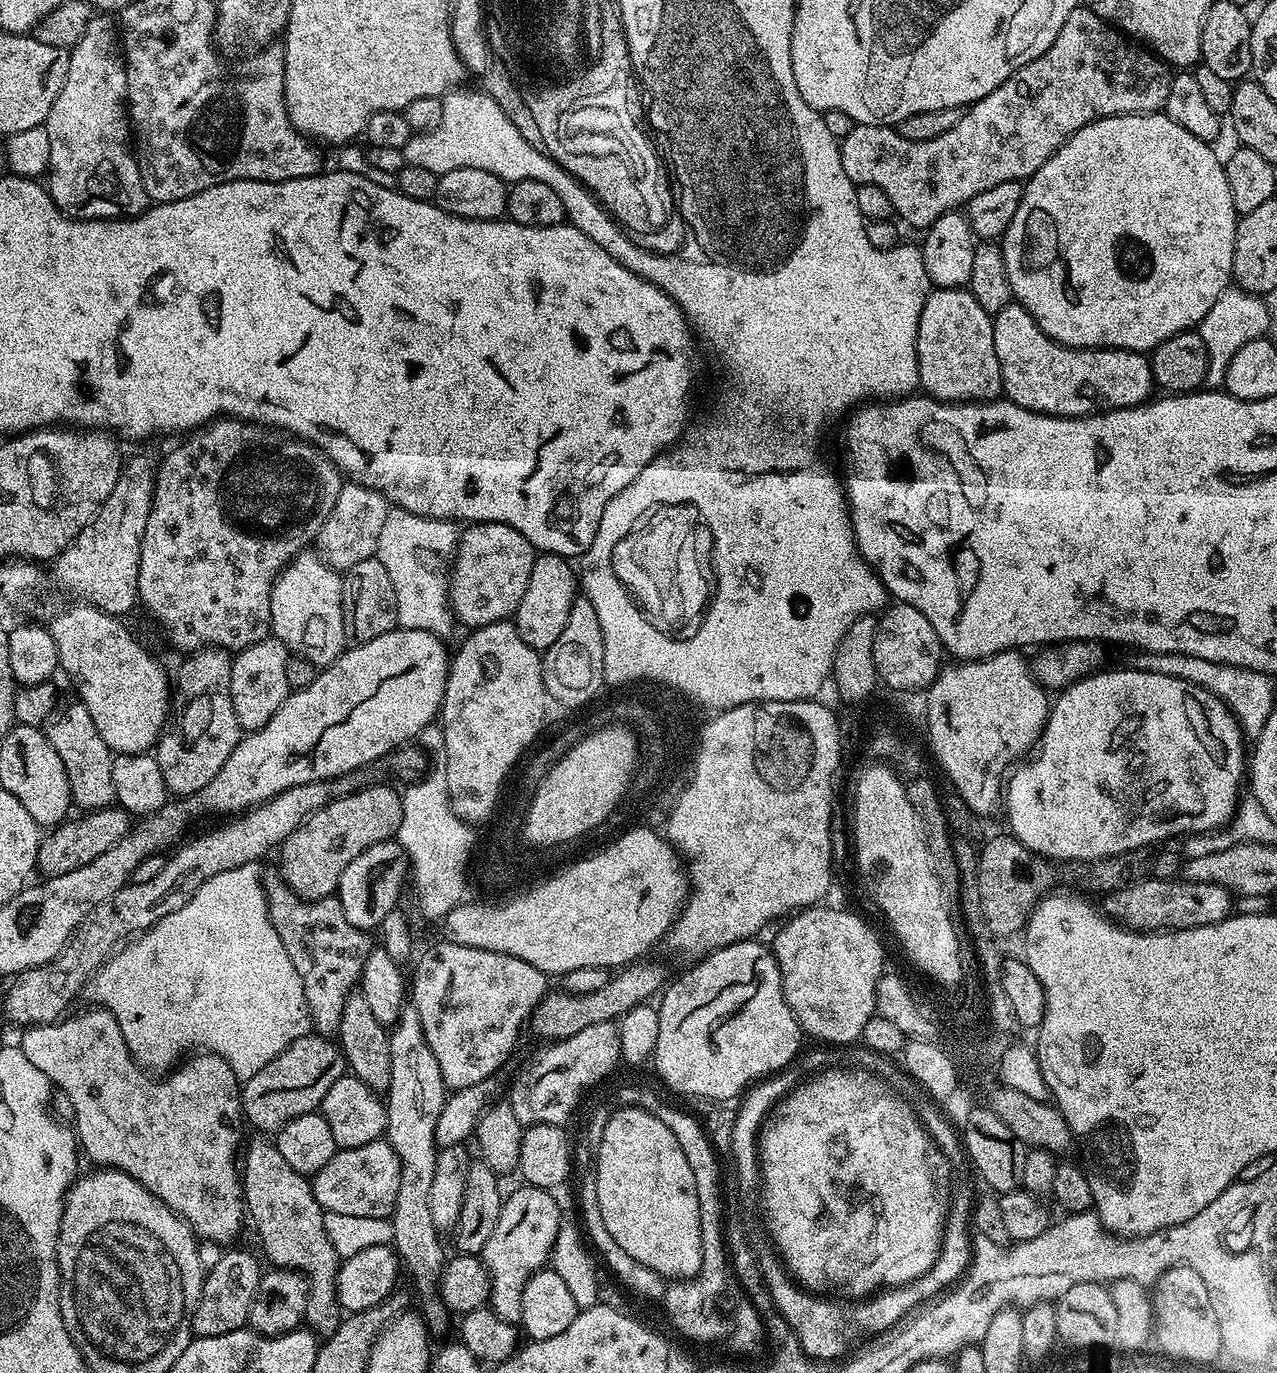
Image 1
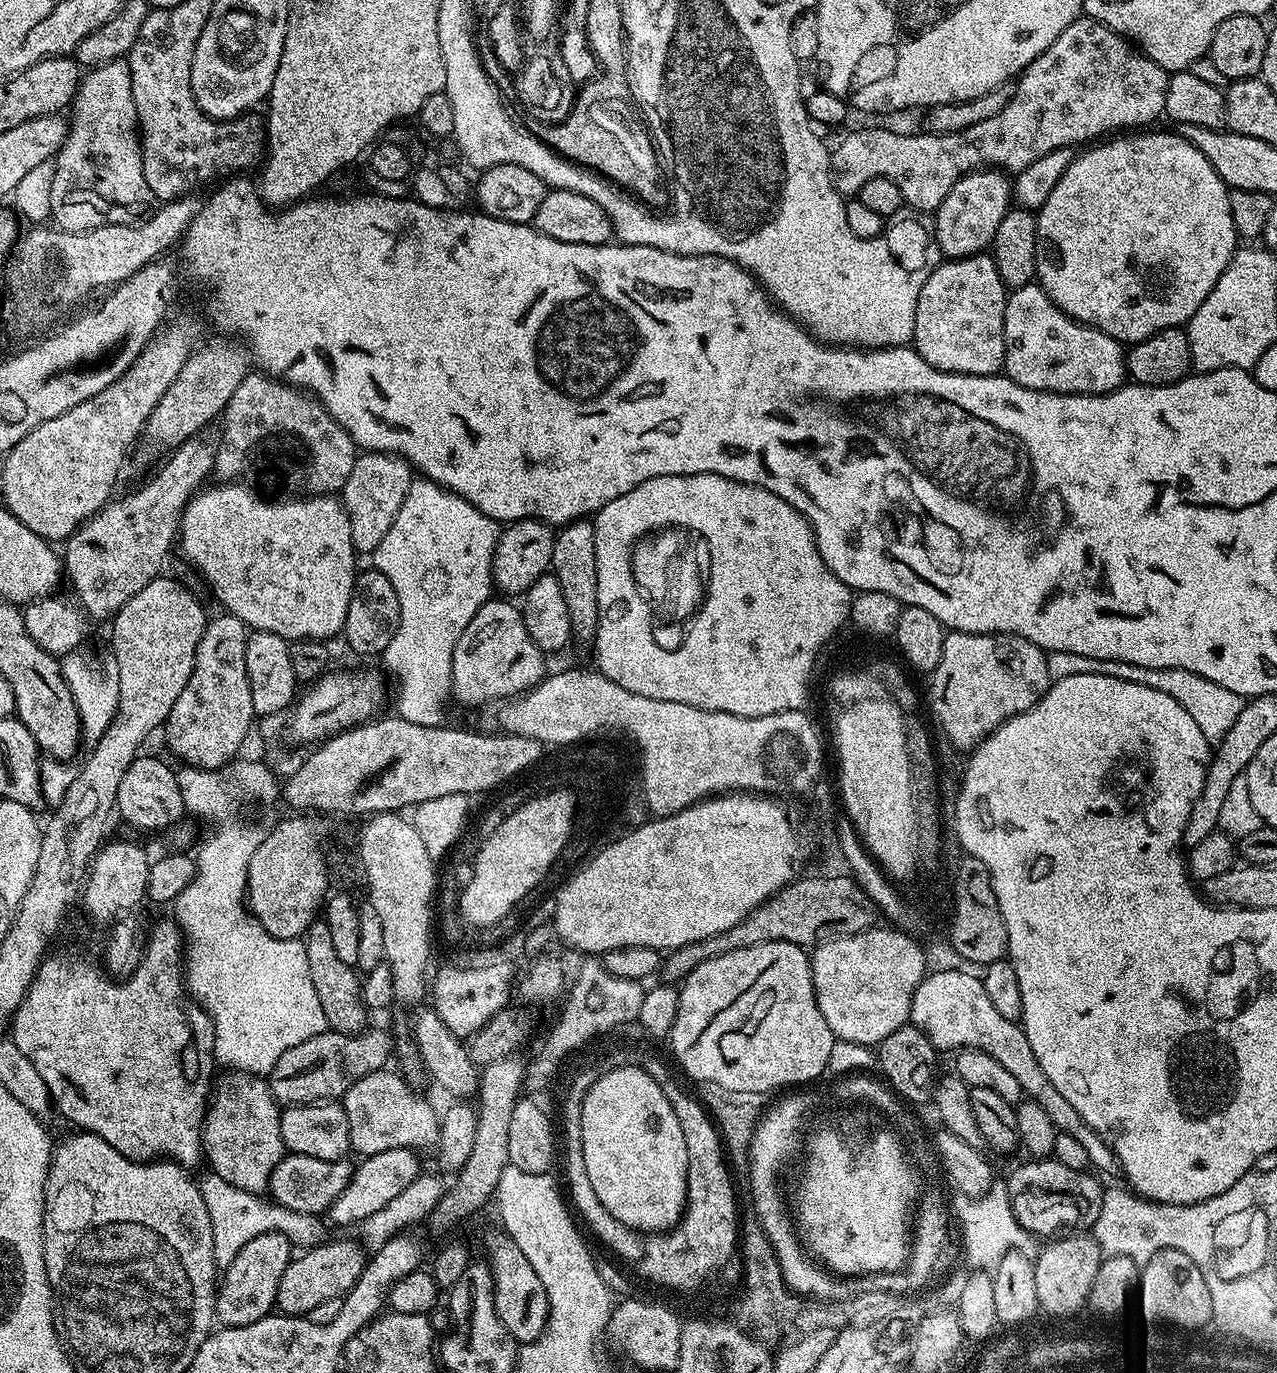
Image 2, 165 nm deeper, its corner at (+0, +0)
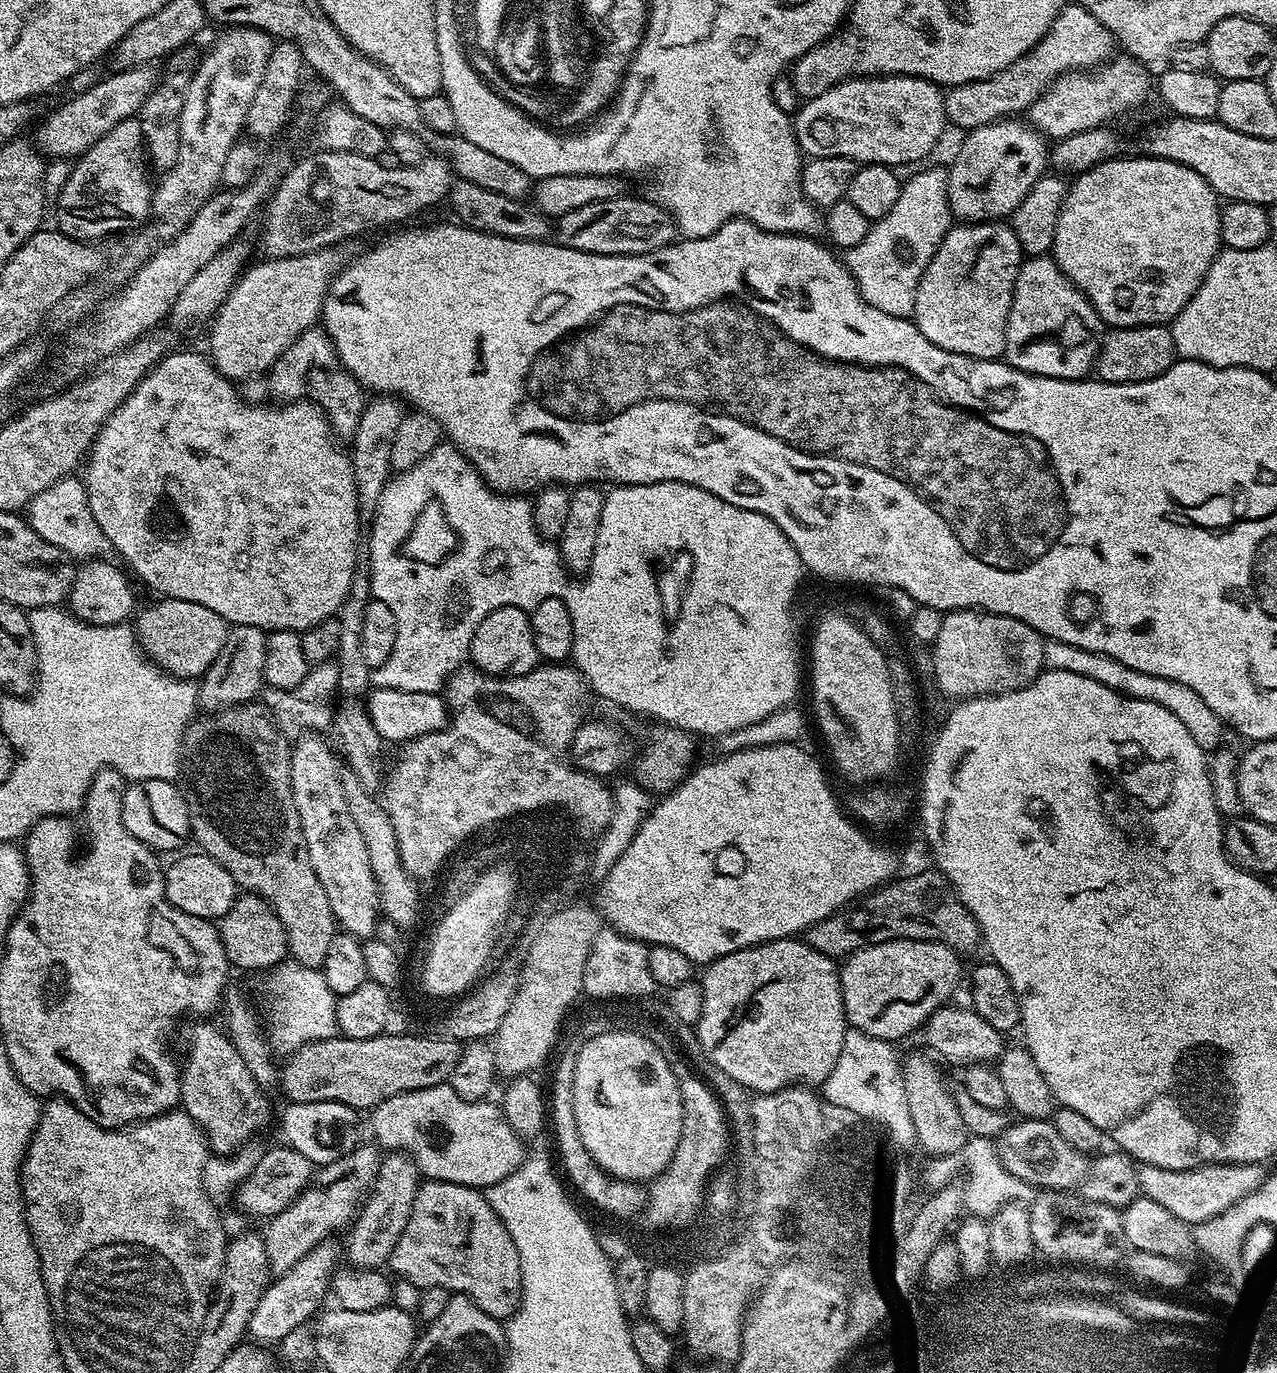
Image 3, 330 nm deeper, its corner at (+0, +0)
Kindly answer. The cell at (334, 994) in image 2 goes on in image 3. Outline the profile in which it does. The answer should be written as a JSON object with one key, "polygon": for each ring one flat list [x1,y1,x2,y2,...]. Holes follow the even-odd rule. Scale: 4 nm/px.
{"polygon":[[249,702,247,704,236,704,232,708,222,708,200,714,195,717,184,732,182,780,188,783,186,787,186,799,188,802,188,817,192,827,190,836,195,847,203,852,205,856,214,858,234,878,237,889,245,893,261,896,271,904,274,914,278,914,278,922,288,935,288,950,291,959,303,968,319,969,326,962,326,949,330,942,338,934,338,925,334,914,330,910,330,902,326,898,326,890,322,890,322,882,318,882,318,874,314,874,314,866,310,866,310,854,306,850,306,838,302,834,302,820,298,818,298,806,294,806,294,790,290,786,290,766,292,765,292,753,290,744,286,737,276,728,276,723,270,715,269,709,264,709,260,702]]}

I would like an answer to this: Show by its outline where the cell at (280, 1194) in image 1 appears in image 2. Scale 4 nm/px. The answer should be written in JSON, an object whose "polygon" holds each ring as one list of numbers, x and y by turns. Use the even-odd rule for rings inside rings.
{"polygon":[[228,1070,220,1081,215,1081,210,1092,210,1099,204,1113,204,1127,202,1129,202,1156,210,1167,211,1175,226,1178,230,1186,238,1186,247,1192,264,1194,268,1192,268,1179,274,1166,286,1154,282,1142,280,1129,281,1105,276,1103,272,1092,268,1088,268,1081,264,1076,254,1076,250,1072]]}

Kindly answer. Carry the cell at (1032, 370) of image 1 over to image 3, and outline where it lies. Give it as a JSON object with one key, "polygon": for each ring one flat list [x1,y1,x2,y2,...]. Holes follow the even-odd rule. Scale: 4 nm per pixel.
{"polygon":[[1051,255,1029,256,1018,270,1006,322,1003,359,1032,376,1083,380,1095,369,1106,325]]}

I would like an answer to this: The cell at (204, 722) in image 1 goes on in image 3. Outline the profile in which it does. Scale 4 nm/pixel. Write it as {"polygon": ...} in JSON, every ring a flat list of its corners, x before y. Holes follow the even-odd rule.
{"polygon":[[245,624,231,625,226,634,226,646,218,650,218,658,214,658,203,676,199,677,199,707,204,710,219,710,255,701,259,697,256,695,259,694,260,688,265,687,265,646,266,633,263,628]]}

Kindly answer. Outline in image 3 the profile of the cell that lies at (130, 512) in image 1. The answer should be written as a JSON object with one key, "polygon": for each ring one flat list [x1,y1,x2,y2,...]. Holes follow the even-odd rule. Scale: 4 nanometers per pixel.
{"polygon":[[335,247,319,248,316,252,301,256,278,258,277,260,264,258,261,259,261,264,253,263,244,269,240,279,230,290,230,294,224,299,223,306,215,313,214,319,211,321,212,329,208,332,207,355,213,366,224,377,233,382,239,382,250,375,267,373,271,369,272,363,307,328,313,327,321,319,329,283,341,263,340,256,336,251]]}

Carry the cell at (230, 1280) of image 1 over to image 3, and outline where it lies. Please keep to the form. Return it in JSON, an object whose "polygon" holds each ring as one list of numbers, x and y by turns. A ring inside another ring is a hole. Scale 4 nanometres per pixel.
{"polygon":[[375,1143,357,1144,350,1154,323,1165,299,1198,290,1206,286,1206,286,1210,267,1221,268,1229,263,1229,262,1235,266,1246,268,1270,273,1277,281,1276,286,1270,290,1270,290,1266,294,1266,298,1258,314,1250,314,1246,335,1237,339,1228,347,1229,353,1223,358,1209,376,1183,381,1159,381,1149]]}

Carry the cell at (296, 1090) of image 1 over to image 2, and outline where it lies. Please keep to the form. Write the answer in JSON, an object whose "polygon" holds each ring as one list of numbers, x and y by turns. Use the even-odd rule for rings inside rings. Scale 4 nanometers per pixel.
{"polygon":[[369,1027,363,1032,349,1034,346,1032,333,1032,331,1030,306,1038,306,1042,298,1042,298,1046,294,1046,290,1050,286,1050,286,1054,282,1054,282,1058,278,1058,278,1062,272,1067,270,1075,267,1077,268,1088,272,1092,272,1097,275,1098,276,1103,281,1106,291,1106,294,1104,319,1104,321,1102,332,1102,337,1098,343,1097,346,1090,350,1090,350,1086,354,1086,354,1082,358,1082,358,1078,366,1078,366,1074,374,1074,381,1071,385,1067,384,1064,392,1056,392,1036,388,1032,383,1032,380,1028]]}

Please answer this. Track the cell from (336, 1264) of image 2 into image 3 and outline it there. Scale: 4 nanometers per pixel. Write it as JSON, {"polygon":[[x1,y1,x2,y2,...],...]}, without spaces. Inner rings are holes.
{"polygon":[[392,1150,381,1159,376,1183,350,1228,352,1241,348,1248,346,1244,346,1260,348,1256,347,1263,351,1267,380,1270,391,1261,394,1246,398,1246,398,1238,402,1238,406,1222,410,1222,410,1210,414,1210,414,1198,421,1183,420,1167,405,1152]]}

